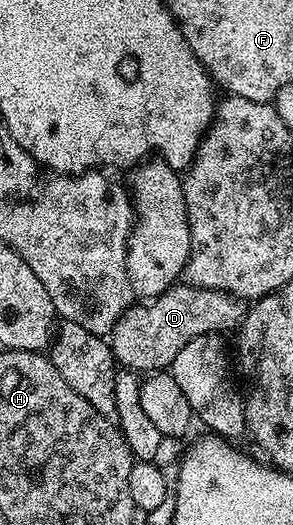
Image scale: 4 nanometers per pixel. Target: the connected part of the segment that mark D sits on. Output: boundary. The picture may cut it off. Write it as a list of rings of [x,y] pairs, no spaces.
[[[176,283],[161,295],[144,300],[142,303],[132,303],[127,308],[110,331],[111,354],[124,370],[134,371],[140,375],[150,375],[156,371],[166,370],[174,363],[174,359],[190,340],[206,333],[218,334],[224,331],[223,329],[234,330],[245,316],[244,306],[239,305],[242,304],[229,293],[193,287],[186,283]]]

